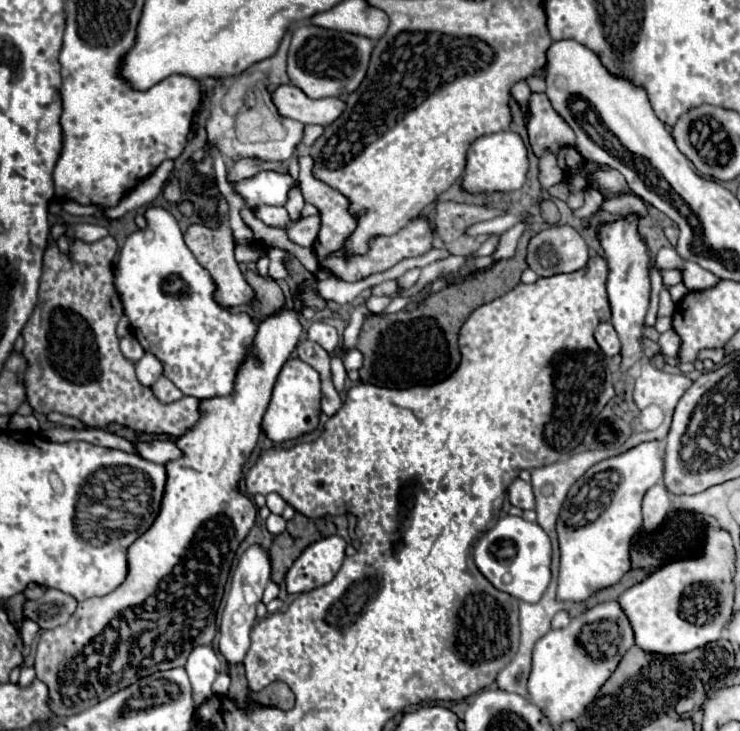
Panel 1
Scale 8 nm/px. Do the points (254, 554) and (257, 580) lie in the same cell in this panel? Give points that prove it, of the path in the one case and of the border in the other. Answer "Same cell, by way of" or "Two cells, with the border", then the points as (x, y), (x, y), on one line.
Same cell, by way of (254, 567)

